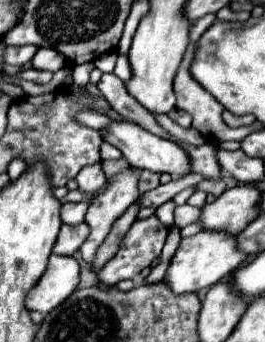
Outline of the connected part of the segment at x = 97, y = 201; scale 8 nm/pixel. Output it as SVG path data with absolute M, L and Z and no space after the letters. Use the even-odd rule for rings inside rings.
M127 167L127 171L113 175L109 179L107 189L89 203L85 223L91 227L91 233L79 249L87 263L93 263L95 251L111 231L115 219L119 219L127 211L127 207L139 199L141 193L137 189L137 181L139 181L139 171Z

